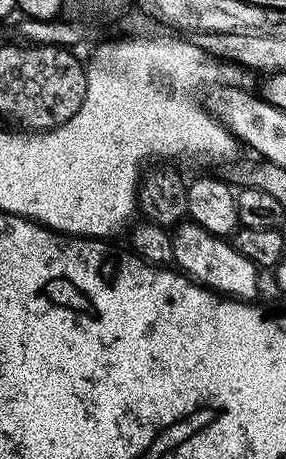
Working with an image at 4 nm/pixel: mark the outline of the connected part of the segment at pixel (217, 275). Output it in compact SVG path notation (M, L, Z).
M190 220L175 226L172 233L174 243L174 265L185 277L192 278L198 285L219 293L225 299L255 302L256 292L260 289L261 270L256 268L246 255L237 251L231 240L210 235Z

